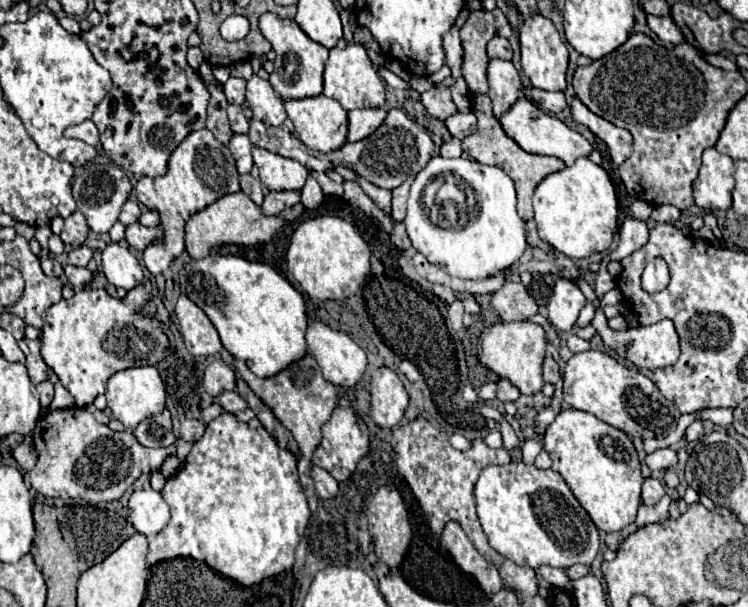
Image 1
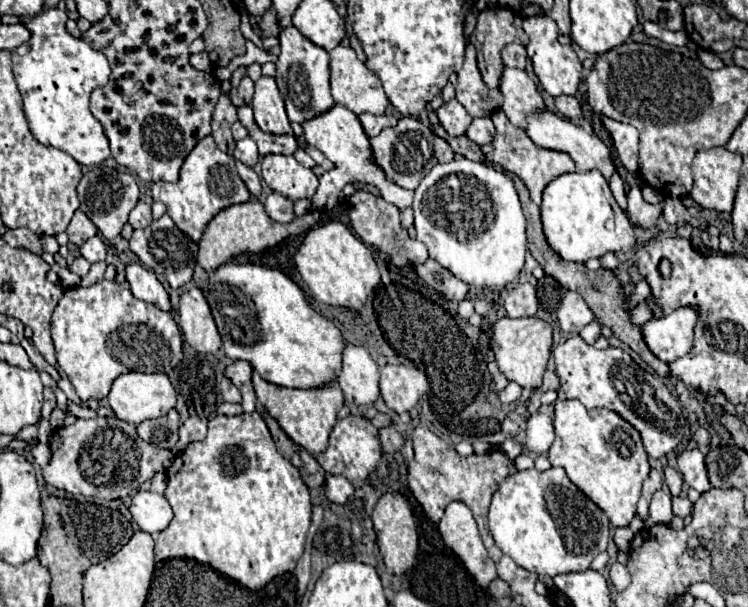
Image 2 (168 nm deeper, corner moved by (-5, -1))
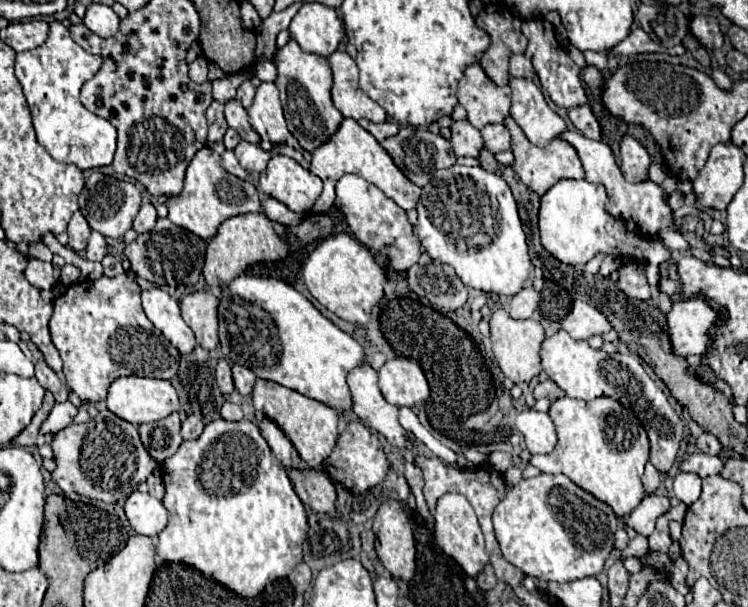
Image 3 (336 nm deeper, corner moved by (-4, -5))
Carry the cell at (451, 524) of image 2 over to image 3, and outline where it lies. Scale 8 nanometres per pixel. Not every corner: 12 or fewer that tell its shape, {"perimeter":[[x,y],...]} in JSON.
{"perimeter":[[443,494],[435,538],[469,576],[489,562],[469,500]]}

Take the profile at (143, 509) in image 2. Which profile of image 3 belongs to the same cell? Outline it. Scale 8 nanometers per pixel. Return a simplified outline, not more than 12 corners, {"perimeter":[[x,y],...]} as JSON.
{"perimeter":[[135,490],[125,516],[137,534],[157,536],[169,512],[161,500]]}

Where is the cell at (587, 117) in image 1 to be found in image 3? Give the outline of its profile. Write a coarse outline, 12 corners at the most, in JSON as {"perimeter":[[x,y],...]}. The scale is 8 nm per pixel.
{"perimeter":[[631,136],[621,140],[621,172],[647,180],[651,158]]}

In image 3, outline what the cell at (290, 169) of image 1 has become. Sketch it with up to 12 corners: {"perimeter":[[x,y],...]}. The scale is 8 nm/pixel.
{"perimeter":[[289,156],[261,172],[265,194],[293,212],[309,212],[321,178]]}

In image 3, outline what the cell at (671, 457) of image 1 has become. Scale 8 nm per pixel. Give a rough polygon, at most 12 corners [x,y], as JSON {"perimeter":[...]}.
{"perimeter":[[693,454],[679,470],[697,472],[701,478],[719,474],[723,460]]}

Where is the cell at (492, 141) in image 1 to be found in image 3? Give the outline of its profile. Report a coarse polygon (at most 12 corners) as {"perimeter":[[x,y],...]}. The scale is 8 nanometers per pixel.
{"perimeter":[[507,118],[513,170],[543,196],[563,178],[583,178],[577,150],[563,138],[541,148]]}

